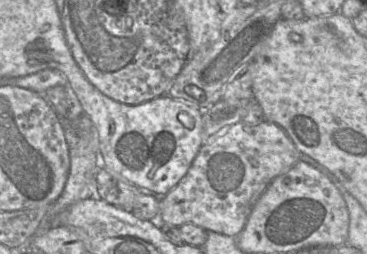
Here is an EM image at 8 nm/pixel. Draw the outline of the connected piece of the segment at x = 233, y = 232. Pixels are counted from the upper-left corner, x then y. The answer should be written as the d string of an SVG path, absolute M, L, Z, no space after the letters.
M266 120L258 124L237 122L213 138L205 139L186 175L160 199L156 220L176 227L192 223L206 231L237 237L267 186L274 178L297 163L301 154L286 132L275 123Z

